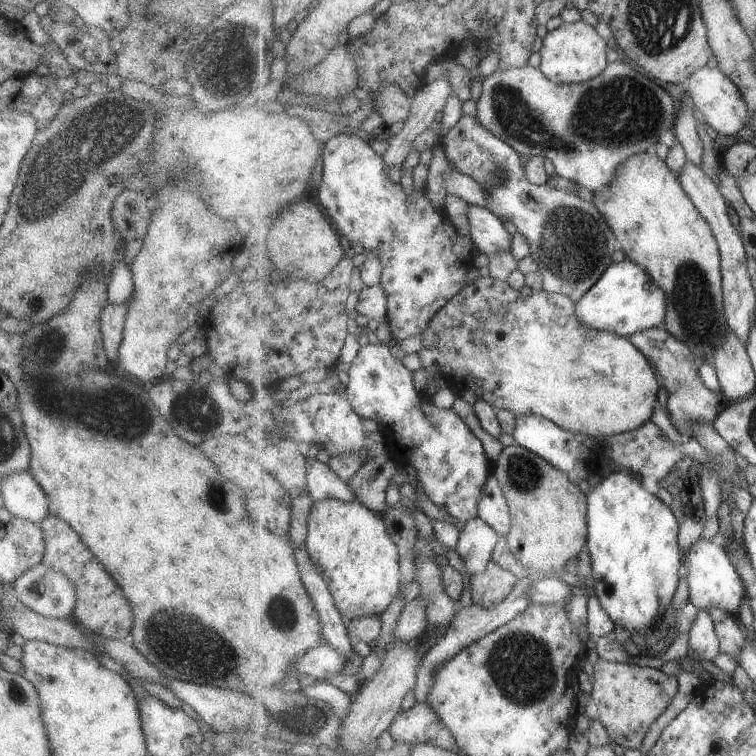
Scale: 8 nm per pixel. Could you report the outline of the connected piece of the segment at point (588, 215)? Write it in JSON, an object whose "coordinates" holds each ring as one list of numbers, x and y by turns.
{"coordinates":[[463,115,447,134,442,136,446,155,455,169,469,175,490,192,487,208,503,220,510,221,517,232,524,234,532,250,532,258,537,262,538,270,544,273,544,290,550,293,563,293,573,300,581,300,589,292,605,271,614,263,613,254,622,250,608,218,594,202,585,202,565,189,556,189,549,185,534,185,525,174,525,158,515,150,511,143,491,132,476,116]]}

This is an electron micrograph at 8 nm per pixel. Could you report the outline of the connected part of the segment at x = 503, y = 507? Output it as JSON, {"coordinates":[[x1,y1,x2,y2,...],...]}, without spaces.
{"coordinates":[[495,472,483,489,479,517,493,528,494,536,507,536,512,527,510,506]]}

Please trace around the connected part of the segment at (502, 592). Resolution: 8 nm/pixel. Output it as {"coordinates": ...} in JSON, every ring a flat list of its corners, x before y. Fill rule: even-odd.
{"coordinates":[[491,560,482,573,470,576,473,604,492,609,510,596,518,580,513,572,501,568,499,564]]}

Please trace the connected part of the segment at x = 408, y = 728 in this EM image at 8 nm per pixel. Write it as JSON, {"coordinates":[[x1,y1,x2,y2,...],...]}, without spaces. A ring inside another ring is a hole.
{"coordinates":[[417,702,410,709,400,712,390,726,390,731,397,743,433,743,463,754,451,729,427,702]]}

